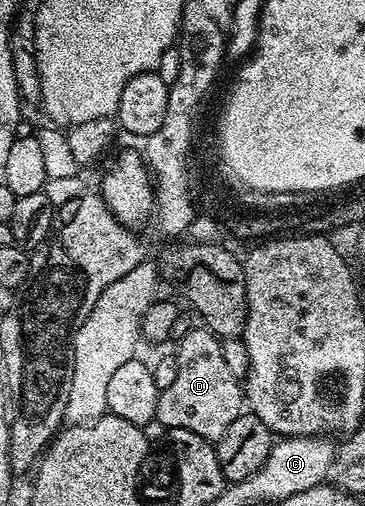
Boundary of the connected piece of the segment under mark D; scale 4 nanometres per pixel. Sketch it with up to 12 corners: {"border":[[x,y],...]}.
{"border":[[222,340],[177,341],[157,423],[216,442],[244,412]]}

